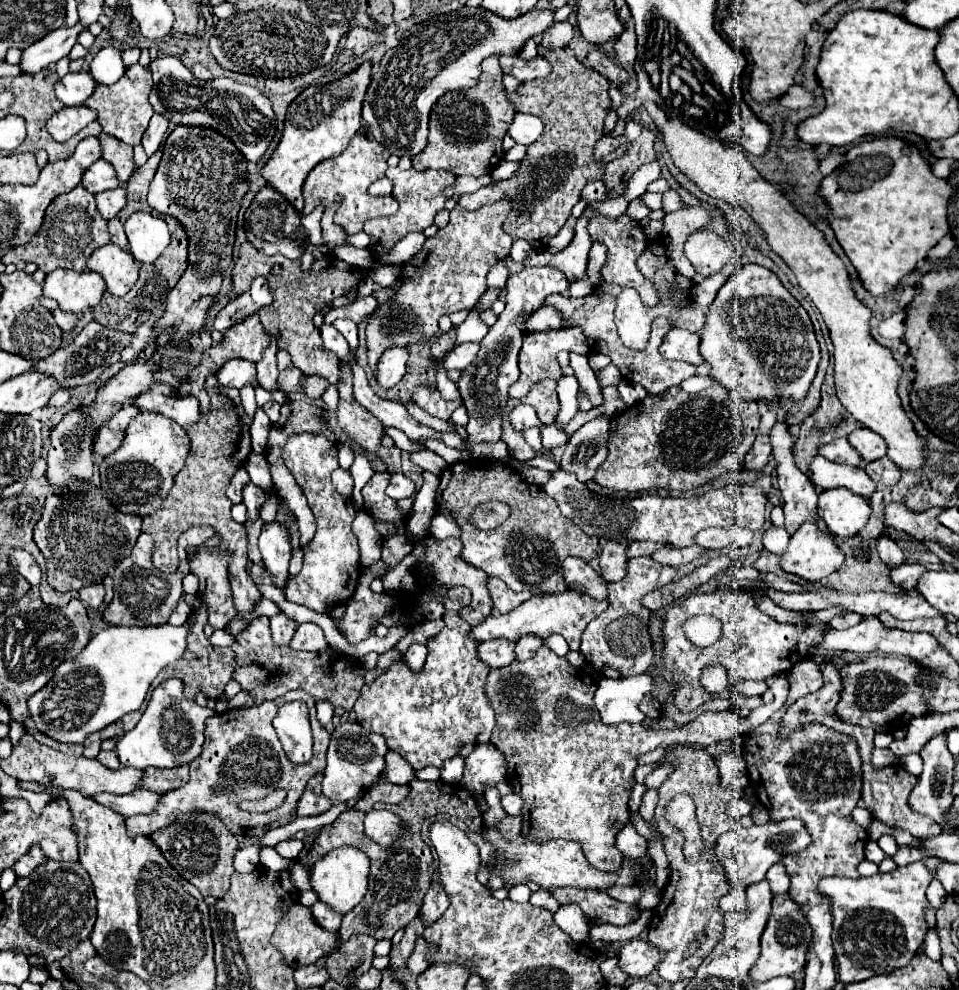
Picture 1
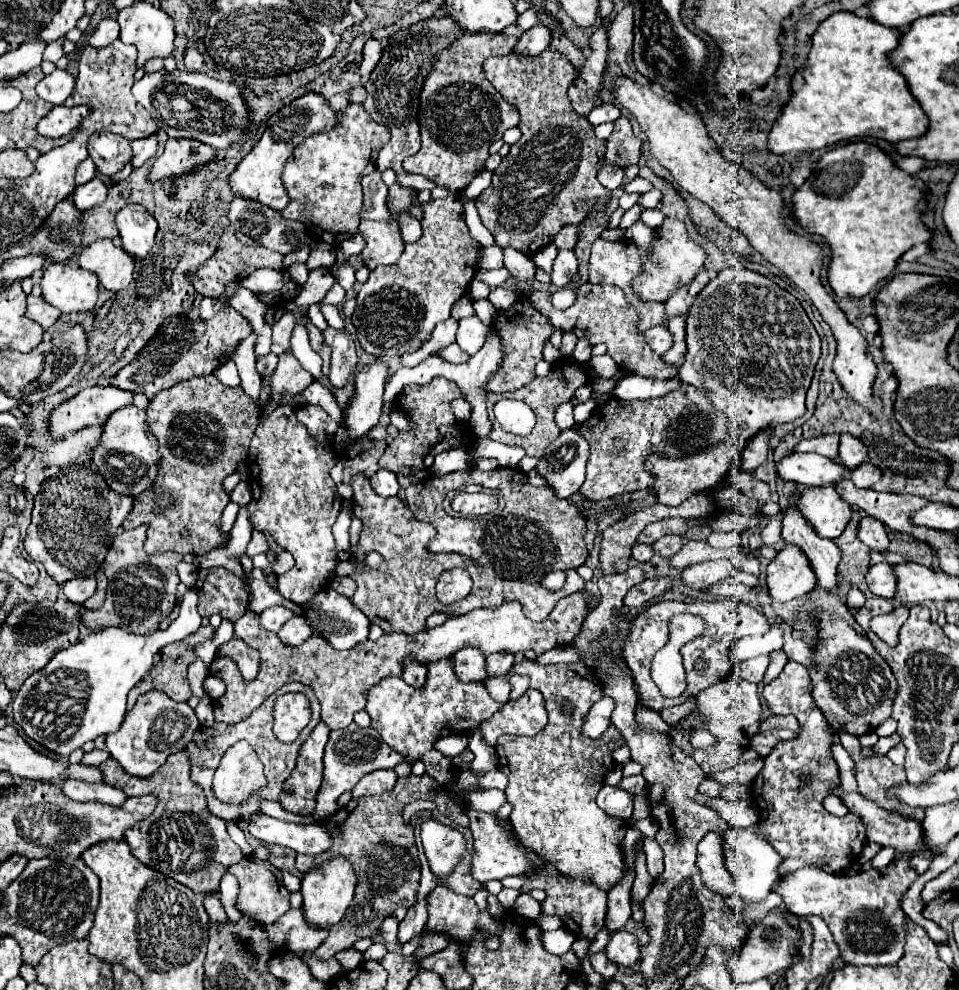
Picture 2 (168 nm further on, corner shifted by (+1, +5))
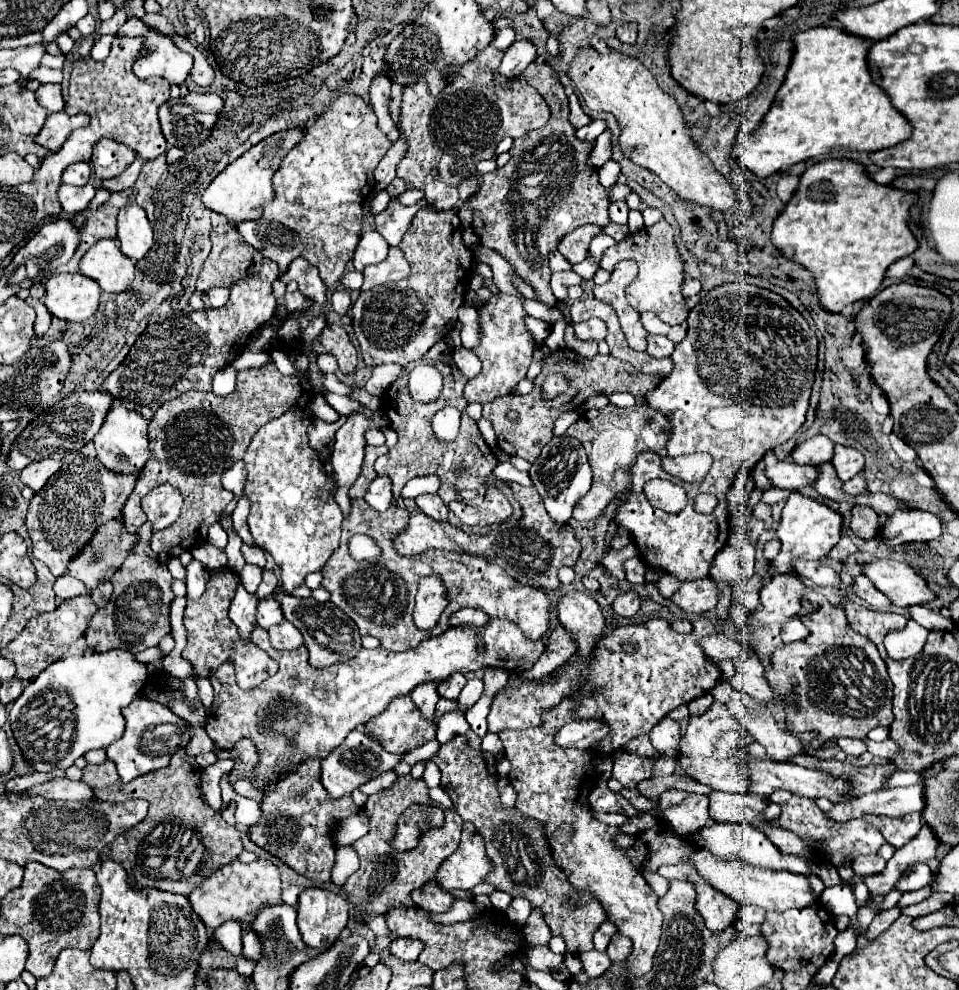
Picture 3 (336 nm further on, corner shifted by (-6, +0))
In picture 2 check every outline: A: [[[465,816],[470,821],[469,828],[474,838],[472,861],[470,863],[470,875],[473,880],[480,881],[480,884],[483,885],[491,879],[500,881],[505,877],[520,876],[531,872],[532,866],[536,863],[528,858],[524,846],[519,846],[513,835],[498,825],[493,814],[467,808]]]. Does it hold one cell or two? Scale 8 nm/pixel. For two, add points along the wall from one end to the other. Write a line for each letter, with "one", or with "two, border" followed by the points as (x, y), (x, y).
A: one

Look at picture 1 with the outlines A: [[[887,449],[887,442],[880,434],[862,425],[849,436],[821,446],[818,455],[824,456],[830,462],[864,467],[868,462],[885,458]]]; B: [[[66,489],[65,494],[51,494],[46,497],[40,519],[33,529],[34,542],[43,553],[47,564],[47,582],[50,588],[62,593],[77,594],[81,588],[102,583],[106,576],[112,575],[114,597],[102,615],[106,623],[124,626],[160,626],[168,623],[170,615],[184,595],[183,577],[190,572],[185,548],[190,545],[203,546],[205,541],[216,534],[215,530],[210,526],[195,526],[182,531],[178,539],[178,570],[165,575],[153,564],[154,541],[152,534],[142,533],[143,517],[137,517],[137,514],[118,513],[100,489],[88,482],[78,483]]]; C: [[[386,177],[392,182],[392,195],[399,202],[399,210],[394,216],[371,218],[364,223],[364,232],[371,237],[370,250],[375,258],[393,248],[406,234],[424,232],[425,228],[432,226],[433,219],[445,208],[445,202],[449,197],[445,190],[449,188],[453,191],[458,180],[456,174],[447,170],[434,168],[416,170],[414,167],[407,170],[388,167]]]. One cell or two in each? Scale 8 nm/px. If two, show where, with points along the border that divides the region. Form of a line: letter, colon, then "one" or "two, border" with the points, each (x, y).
A: two, border (846, 437), (864, 459), (865, 463)
B: two, border (142, 533), (134, 543), (130, 554), (114, 568), (112, 574)
C: one

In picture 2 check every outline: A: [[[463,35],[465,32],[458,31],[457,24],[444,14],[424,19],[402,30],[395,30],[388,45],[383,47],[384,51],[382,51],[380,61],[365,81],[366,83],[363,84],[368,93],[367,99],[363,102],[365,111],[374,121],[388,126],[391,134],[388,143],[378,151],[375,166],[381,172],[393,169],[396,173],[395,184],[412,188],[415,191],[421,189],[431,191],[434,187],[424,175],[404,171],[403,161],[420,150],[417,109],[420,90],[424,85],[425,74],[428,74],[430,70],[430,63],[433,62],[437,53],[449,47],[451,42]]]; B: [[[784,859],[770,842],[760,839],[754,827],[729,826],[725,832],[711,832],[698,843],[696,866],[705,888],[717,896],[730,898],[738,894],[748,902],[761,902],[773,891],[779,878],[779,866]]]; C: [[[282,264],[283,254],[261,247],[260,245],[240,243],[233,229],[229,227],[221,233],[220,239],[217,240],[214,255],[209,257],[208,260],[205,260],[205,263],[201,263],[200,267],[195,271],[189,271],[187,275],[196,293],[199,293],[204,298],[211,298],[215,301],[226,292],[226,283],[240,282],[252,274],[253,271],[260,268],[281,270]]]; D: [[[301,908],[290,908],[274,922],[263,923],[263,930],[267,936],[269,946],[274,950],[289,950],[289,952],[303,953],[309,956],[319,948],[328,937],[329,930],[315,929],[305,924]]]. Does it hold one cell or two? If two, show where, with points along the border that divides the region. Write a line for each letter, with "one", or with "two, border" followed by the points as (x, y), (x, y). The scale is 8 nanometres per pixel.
A: one
B: two, border (722, 833), (720, 839), (724, 867), (731, 875), (733, 887), (737, 893)
C: one
D: one

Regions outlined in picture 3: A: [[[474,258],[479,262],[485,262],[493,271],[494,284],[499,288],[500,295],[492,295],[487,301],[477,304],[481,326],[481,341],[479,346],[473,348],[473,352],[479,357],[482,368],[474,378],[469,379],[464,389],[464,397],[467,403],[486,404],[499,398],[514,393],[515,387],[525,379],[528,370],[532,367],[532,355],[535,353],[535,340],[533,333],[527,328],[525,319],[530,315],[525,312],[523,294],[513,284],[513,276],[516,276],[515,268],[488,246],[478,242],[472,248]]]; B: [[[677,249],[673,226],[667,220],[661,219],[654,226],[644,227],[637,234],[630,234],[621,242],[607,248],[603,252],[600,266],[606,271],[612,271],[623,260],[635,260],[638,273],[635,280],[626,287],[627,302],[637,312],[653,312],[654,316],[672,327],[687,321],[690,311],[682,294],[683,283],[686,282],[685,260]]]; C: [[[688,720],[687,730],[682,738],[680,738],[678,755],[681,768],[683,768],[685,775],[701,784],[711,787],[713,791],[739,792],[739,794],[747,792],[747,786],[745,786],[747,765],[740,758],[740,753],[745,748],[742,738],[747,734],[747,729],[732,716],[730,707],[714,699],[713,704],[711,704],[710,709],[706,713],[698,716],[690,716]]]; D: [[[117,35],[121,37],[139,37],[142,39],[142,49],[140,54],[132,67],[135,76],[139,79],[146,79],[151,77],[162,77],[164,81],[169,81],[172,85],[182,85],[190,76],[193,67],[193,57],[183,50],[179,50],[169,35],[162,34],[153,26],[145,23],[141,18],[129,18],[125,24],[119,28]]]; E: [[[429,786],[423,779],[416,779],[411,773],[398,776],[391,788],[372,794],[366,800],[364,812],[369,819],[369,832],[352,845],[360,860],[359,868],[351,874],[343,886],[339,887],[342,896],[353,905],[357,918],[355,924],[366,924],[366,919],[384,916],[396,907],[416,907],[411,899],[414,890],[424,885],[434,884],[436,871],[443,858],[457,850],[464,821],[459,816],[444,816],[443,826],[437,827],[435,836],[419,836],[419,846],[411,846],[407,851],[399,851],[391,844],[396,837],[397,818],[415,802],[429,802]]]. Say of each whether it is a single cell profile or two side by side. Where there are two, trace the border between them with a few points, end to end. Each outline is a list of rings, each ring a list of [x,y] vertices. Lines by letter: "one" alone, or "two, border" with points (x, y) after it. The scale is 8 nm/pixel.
A: one
B: one
C: one
D: one
E: one

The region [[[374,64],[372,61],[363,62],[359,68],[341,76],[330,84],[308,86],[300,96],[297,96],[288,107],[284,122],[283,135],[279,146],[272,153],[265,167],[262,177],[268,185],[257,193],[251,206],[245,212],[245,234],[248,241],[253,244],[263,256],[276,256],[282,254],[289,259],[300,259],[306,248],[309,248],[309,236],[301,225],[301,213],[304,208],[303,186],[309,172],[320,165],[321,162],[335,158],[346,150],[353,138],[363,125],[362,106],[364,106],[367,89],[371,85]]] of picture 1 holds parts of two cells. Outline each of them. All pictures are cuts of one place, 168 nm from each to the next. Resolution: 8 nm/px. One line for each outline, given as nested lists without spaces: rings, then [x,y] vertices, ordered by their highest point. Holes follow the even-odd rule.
[[[372,61],[363,62],[353,72],[330,84],[308,86],[290,103],[279,146],[265,163],[262,177],[268,185],[280,190],[300,213],[304,208],[303,186],[309,172],[346,150],[361,129],[362,106],[372,82],[373,67]]]
[[[266,185],[257,193],[244,216],[246,237],[263,256],[282,254],[289,259],[300,259],[310,246],[308,233],[301,225],[301,213],[273,186]]]

